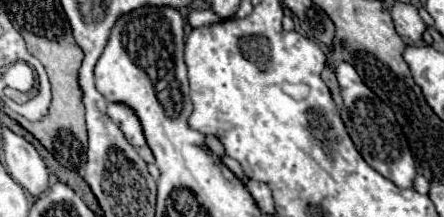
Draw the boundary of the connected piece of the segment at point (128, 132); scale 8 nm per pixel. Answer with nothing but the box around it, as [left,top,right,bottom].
[107,102,145,146]

